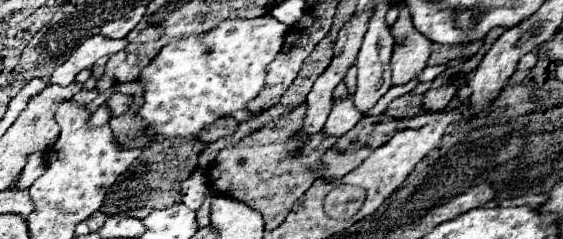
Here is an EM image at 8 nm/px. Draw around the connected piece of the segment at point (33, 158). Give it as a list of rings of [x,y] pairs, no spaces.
[[[36,151],[36,153],[30,153],[28,155],[28,161],[26,161],[26,167],[16,183],[16,189],[30,189],[30,185],[46,171],[48,167],[48,159],[46,159],[46,153],[42,151]]]

